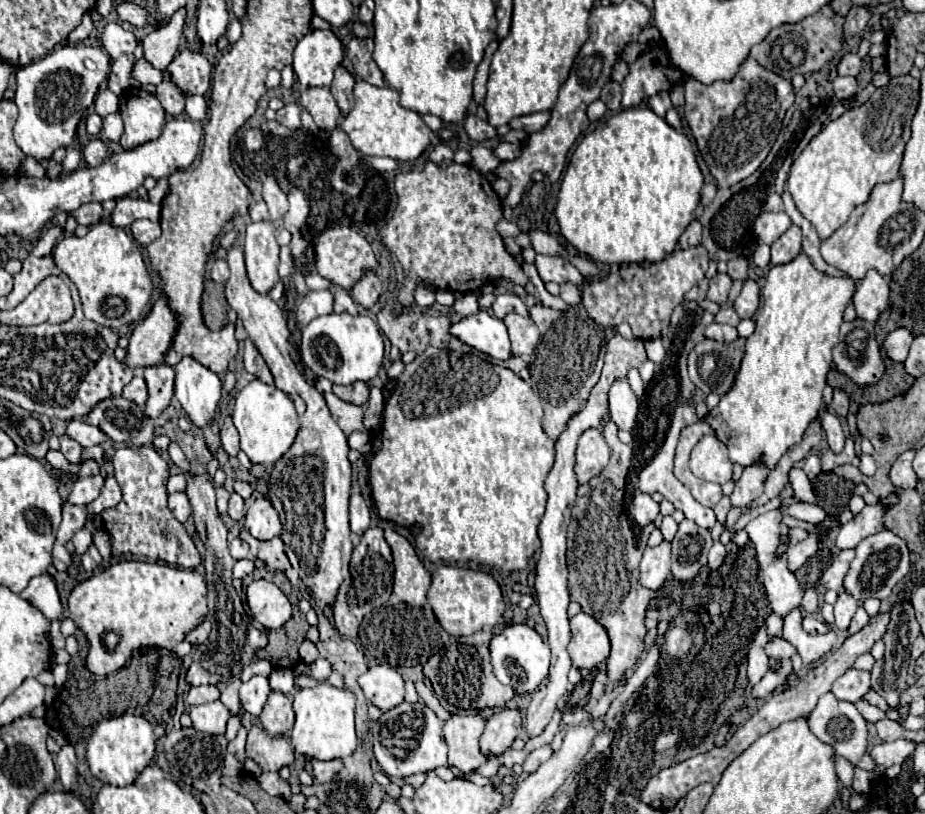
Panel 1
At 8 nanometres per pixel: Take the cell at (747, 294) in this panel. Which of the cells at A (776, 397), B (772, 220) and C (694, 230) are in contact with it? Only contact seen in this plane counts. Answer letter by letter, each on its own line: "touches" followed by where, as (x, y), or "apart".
A: touches (760, 300)
B: apart
C: apart

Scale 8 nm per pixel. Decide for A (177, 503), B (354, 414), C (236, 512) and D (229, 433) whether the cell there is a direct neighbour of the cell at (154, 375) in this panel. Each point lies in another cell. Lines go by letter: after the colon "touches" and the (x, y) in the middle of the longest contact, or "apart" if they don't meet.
A: apart
B: apart
C: apart
D: apart

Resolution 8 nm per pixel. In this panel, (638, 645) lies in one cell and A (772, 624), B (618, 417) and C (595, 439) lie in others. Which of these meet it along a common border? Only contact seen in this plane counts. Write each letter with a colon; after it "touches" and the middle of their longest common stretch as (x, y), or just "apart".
A: apart
B: touches (613, 422)
C: touches (608, 460)

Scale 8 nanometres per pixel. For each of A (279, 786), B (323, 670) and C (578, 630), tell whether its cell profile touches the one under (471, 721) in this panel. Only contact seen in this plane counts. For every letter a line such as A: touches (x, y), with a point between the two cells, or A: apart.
A: apart
B: apart
C: apart

